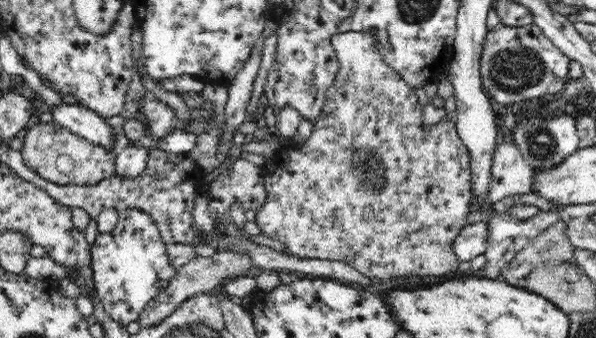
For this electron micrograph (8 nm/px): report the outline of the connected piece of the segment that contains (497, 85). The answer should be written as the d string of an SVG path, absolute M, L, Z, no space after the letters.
M499 23L494 30L487 32L480 50L479 68L482 72L480 77L483 91L491 100L505 106L514 103L518 104L520 101L539 99L548 94L555 96L562 94L569 82L570 58L541 34L535 24L514 28Z

